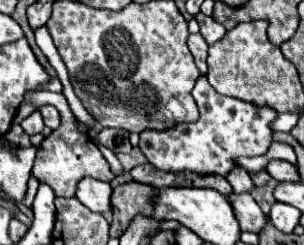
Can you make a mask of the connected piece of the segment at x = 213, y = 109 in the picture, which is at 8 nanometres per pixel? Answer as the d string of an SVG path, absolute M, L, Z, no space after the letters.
M206 76L196 80L192 96L198 104L200 118L196 122L182 122L168 130L144 130L140 132L140 150L146 160L164 172L196 172L196 174L228 174L236 168L236 160L246 156L266 154L274 140L272 122L278 112L270 106L256 106L240 98L228 98L218 94Z

